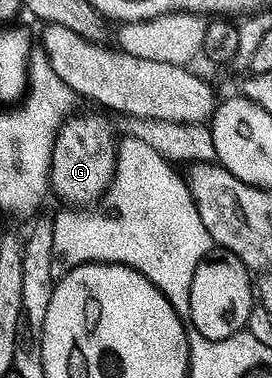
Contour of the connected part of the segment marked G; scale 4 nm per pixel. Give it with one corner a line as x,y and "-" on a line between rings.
88,111
85,115
75,115
65,119
56,133
56,145
52,148
50,187
54,195
64,202
61,204
84,209
95,204
112,184
112,176
116,174
118,134
107,119
107,114
95,115

